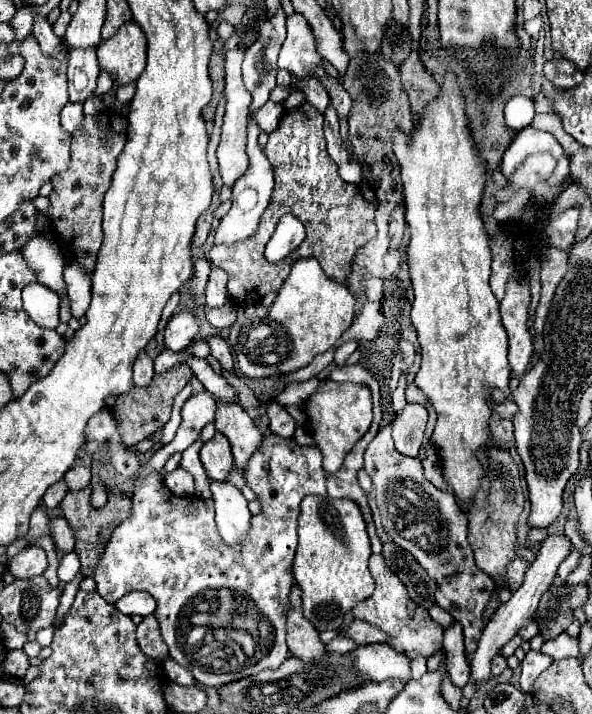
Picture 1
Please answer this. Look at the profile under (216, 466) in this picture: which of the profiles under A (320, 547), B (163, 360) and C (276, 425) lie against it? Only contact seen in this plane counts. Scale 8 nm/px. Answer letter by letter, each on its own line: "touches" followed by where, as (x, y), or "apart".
A: apart
B: apart
C: apart

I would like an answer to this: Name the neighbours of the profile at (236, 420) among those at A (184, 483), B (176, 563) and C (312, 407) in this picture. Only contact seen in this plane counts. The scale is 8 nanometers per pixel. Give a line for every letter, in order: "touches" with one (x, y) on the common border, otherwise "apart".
A: apart
B: touches (253, 453)
C: apart

